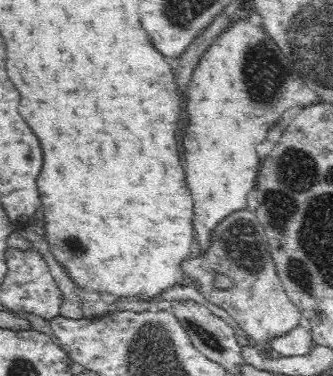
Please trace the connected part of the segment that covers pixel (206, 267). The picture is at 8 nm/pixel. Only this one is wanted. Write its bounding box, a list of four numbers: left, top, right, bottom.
[180,209,305,357]

